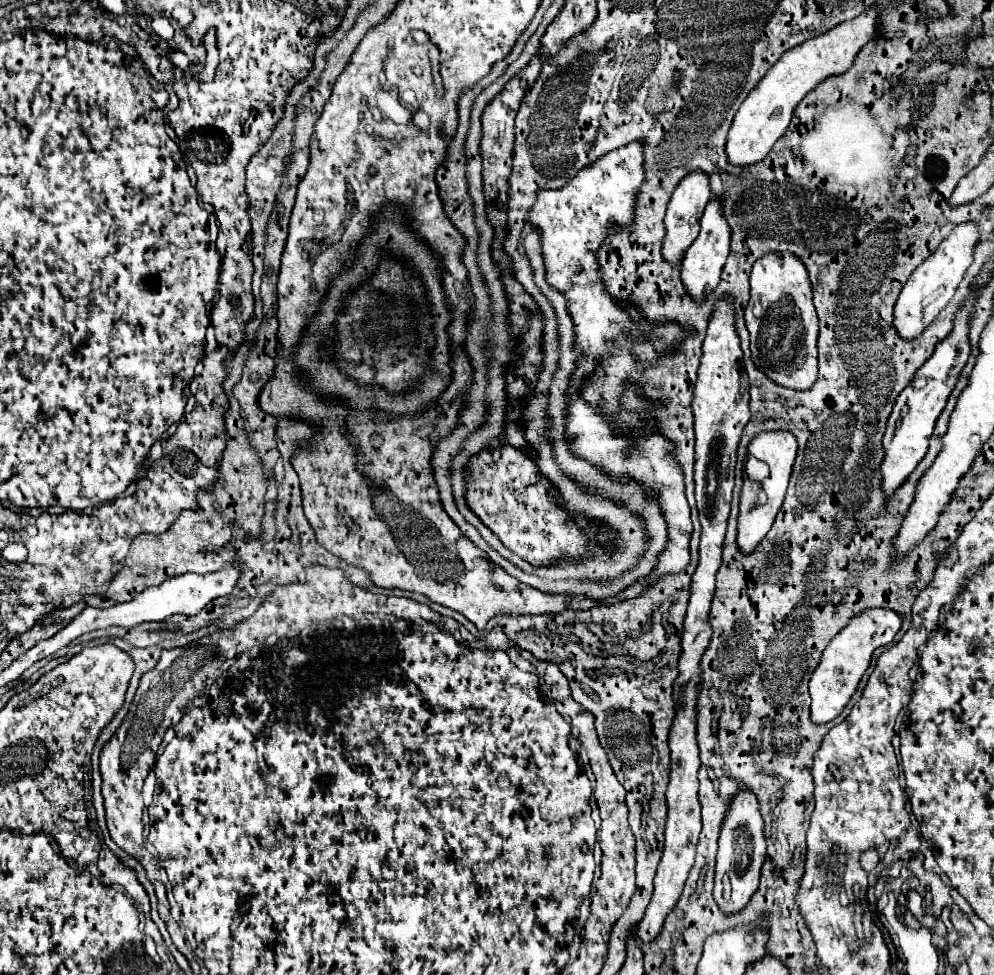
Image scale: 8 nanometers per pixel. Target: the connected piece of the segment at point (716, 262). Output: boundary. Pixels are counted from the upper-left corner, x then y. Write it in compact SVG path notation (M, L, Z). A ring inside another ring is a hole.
M714 198L708 202L704 216L700 220L700 236L694 240L694 244L688 248L684 260L682 260L682 268L680 268L680 276L686 288L686 294L692 300L704 300L706 294L710 294L718 282L720 282L720 274L722 274L722 266L728 258L730 252L730 226L726 224L724 216L722 216L722 204L720 198Z

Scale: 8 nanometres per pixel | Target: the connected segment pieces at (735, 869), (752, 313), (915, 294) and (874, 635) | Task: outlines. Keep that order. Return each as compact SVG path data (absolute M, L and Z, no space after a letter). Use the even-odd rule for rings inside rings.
M742 786L732 796L732 802L728 802L728 814L724 814L718 838L714 898L724 914L736 914L748 904L748 900L758 888L758 878L764 858L766 858L766 838L764 838L764 822L760 816L760 804L756 796L748 790L748 786Z
M768 254L760 258L750 274L750 302L744 312L746 328L750 332L750 350L752 362L762 370L772 382L792 388L792 390L810 390L818 380L818 316L812 304L812 286L806 274L804 264L792 254Z
M972 222L958 224L950 232L950 236L938 246L938 250L930 254L912 272L894 306L894 328L896 332L900 332L900 338L906 338L906 340L918 338L924 332L924 328L928 328L928 324L940 314L940 310L952 300L962 276L972 264L972 252L976 242L978 242L978 226Z
M868 608L856 614L846 628L842 628L832 642L826 646L818 668L810 678L810 696L812 696L812 722L826 724L840 716L844 706L850 702L852 694L858 688L862 674L870 666L870 658L876 648L886 646L894 640L900 630L900 616L888 608Z

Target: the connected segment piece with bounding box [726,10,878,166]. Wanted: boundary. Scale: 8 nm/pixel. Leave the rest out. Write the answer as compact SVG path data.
M870 10L868 14L860 14L854 20L842 22L836 28L832 28L826 34L820 34L808 42L802 42L800 46L788 50L764 76L764 80L758 82L758 86L746 96L740 110L734 116L734 122L728 130L726 138L726 158L732 166L750 166L766 158L774 142L786 132L792 112L796 104L824 78L828 76L840 76L844 74L852 64L856 54L864 44L874 40L876 36L876 22L878 14L876 10Z

